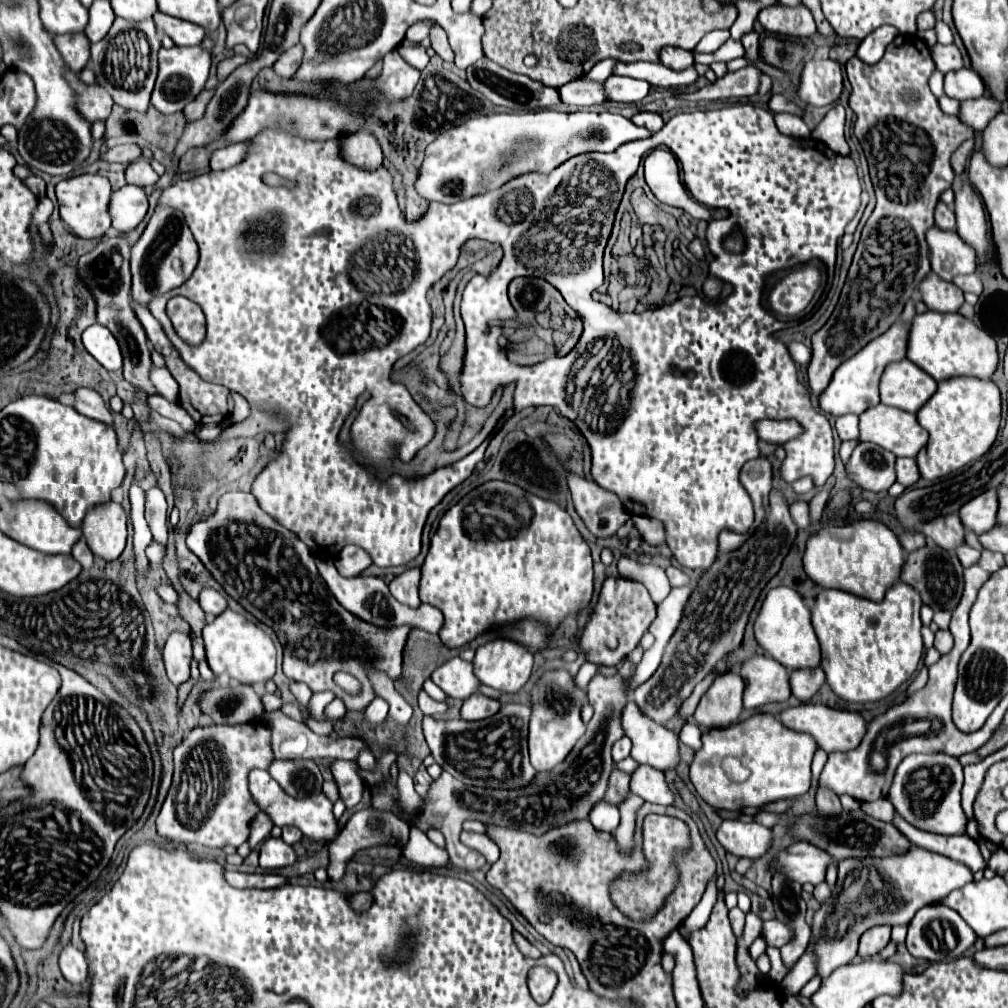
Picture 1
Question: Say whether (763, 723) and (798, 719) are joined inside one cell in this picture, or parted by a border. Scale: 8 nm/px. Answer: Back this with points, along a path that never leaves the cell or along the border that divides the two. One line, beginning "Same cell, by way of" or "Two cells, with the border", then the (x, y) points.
Two cells, with the border (778, 718), (786, 728), (809, 734), (819, 747)

